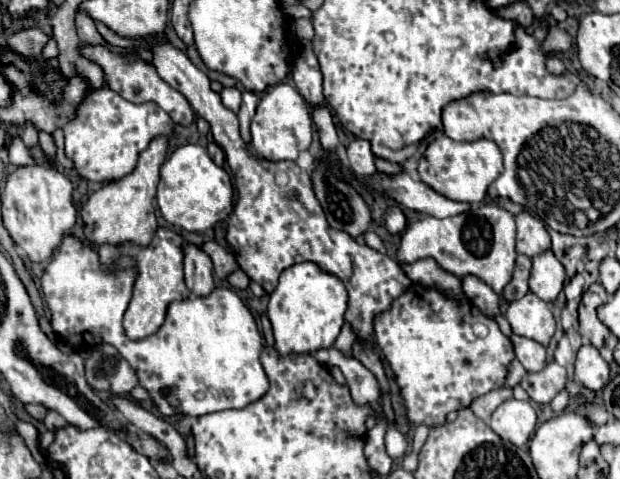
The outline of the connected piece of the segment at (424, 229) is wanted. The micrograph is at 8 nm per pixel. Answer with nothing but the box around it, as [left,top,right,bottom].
[398,201,516,293]

